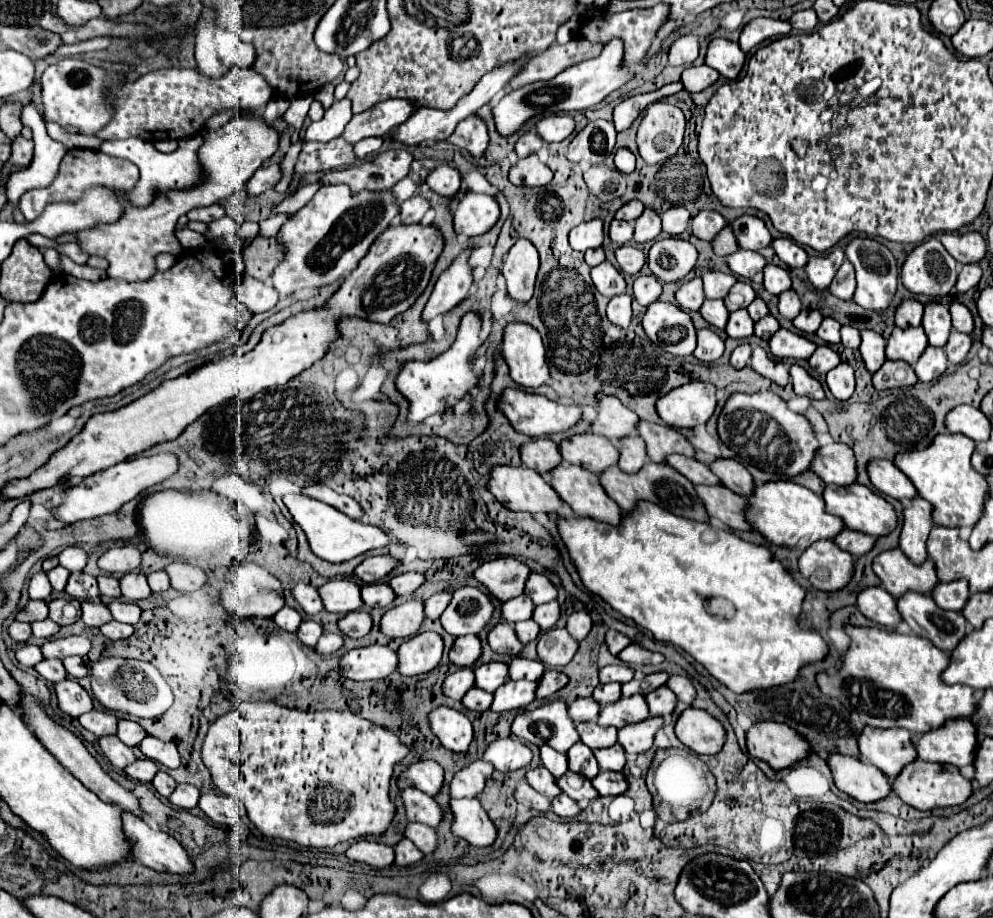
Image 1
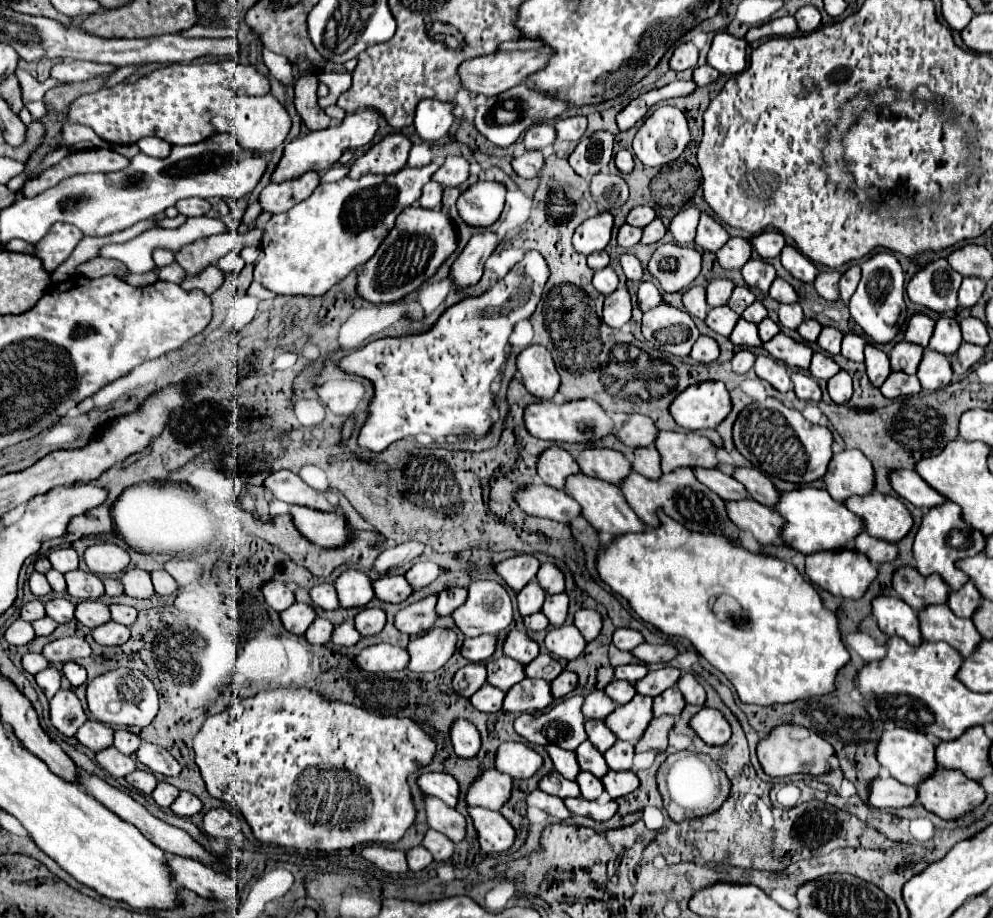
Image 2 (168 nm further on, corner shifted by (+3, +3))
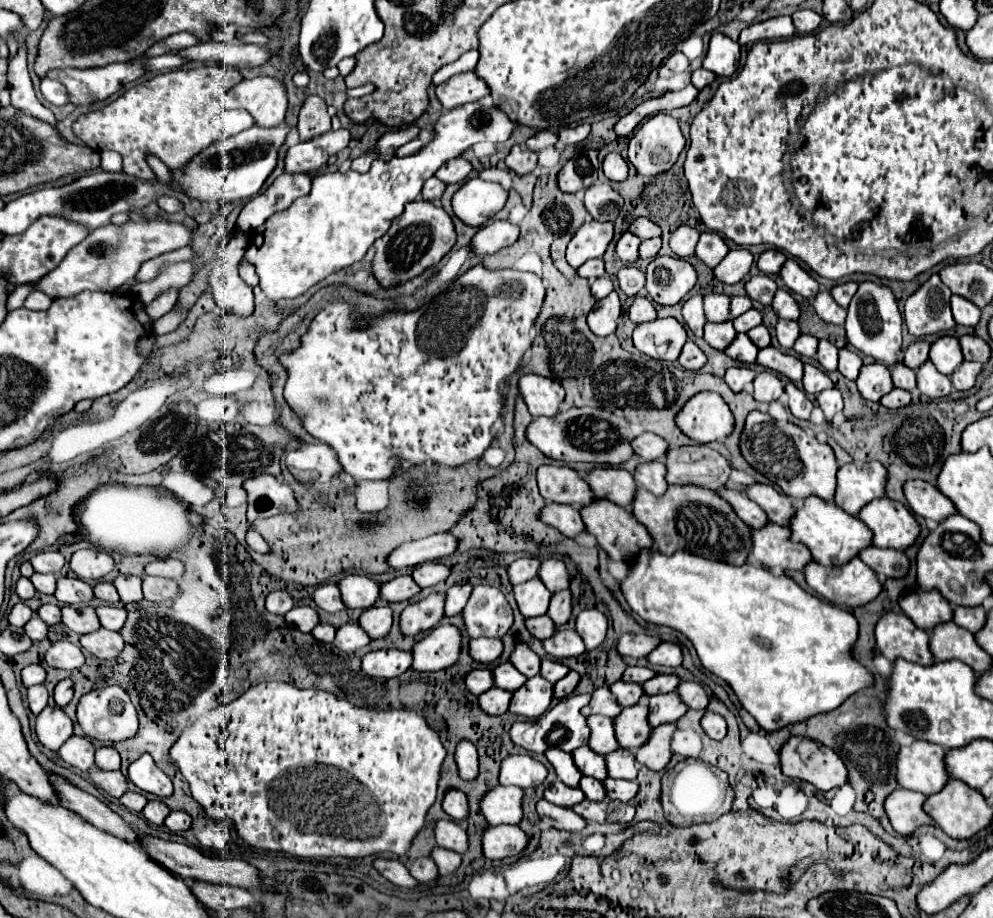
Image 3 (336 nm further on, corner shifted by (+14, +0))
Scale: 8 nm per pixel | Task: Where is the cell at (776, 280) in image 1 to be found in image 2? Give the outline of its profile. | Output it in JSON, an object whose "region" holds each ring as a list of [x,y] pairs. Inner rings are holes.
{"region":[[[779,276],[773,280],[773,284],[771,284],[771,288],[769,288],[769,296],[771,296],[773,300],[785,302],[785,304],[797,302],[797,294],[795,294],[793,286],[791,286],[789,282],[785,282],[783,278],[779,278]]]}

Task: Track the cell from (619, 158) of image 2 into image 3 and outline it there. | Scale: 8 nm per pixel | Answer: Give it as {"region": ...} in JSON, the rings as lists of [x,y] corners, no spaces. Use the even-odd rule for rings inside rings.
{"region":[[[608,153],[602,167],[604,167],[604,175],[610,181],[626,181],[628,177],[628,163],[618,153]]]}

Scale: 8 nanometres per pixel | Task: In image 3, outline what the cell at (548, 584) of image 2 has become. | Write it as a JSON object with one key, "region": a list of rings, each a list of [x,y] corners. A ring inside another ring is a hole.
{"region":[[[546,559],[546,561],[542,561],[538,577],[544,581],[544,585],[552,593],[570,587],[570,575],[568,575],[566,563],[562,559]]]}

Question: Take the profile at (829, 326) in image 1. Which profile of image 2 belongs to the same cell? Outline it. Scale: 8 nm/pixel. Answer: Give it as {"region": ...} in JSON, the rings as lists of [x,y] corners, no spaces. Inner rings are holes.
{"region":[[[825,326],[817,338],[817,344],[829,354],[839,354],[841,352],[841,338],[843,338],[843,334],[837,328]]]}

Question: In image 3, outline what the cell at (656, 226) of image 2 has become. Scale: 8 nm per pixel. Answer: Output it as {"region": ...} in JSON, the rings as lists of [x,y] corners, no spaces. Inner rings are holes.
{"region":[[[646,239],[640,245],[640,259],[654,259],[662,247],[662,239]]]}

